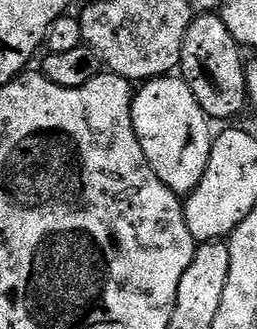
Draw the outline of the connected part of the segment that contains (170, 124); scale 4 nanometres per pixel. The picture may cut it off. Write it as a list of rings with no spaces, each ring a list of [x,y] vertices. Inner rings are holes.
[[[178,76],[150,79],[134,95],[132,124],[136,136],[140,140],[140,148],[144,148],[144,156],[150,167],[156,172],[156,176],[160,176],[160,180],[173,194],[190,195],[198,187],[208,168],[212,145],[211,123],[208,121],[206,113],[200,108],[196,96],[192,96],[192,88],[188,88],[188,84]]]

